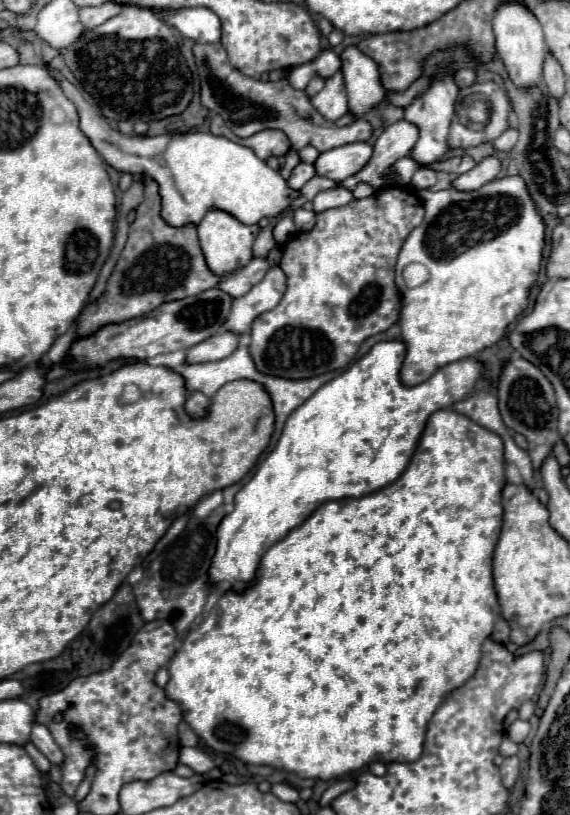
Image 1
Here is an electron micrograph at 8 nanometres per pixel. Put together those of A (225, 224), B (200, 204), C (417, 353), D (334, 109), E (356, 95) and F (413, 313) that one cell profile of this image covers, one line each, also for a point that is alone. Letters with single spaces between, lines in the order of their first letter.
A
B
C F
D
E

